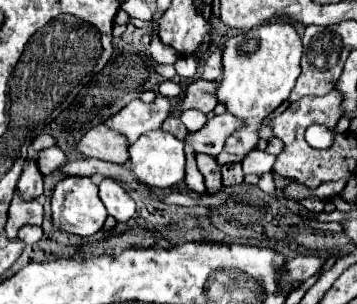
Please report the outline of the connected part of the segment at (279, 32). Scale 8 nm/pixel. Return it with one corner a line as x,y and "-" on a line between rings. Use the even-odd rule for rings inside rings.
286,19
264,23
250,29
248,33
238,33
224,45
224,73
220,79
218,101
226,105
226,111
244,119
248,125
236,131
226,141
226,151
236,155
248,155
258,143
258,129
266,115
278,109
290,95
298,73
300,73
302,37
294,25

